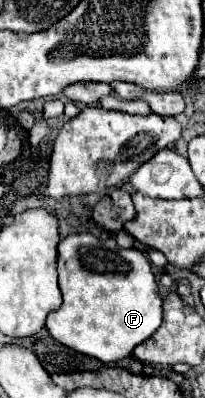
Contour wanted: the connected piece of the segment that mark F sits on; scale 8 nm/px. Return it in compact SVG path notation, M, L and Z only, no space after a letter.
M116 232L106 242L92 234L70 234L58 244L58 286L62 292L62 306L50 312L46 328L50 336L86 356L100 362L118 362L132 354L132 350L148 340L162 324L162 298L158 296L156 278L152 274L150 260L140 248L120 248L116 244Z

